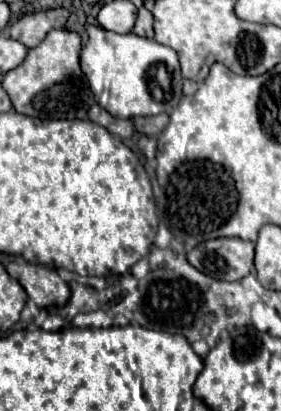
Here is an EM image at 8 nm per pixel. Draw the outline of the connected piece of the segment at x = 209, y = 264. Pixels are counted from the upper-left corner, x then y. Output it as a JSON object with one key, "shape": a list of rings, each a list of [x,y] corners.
{"shape":[[[215,238],[195,246],[187,260],[199,272],[215,280],[241,280],[253,272],[253,242],[239,238]]]}

